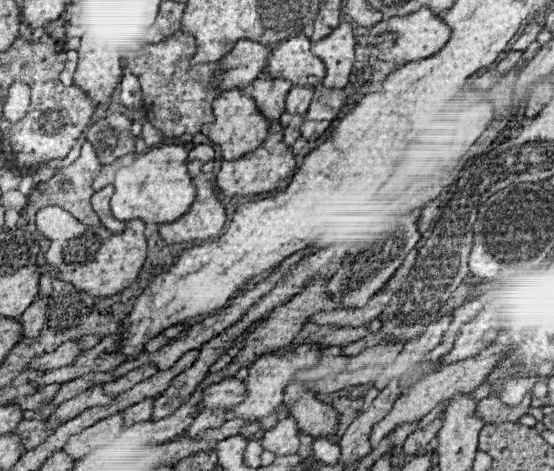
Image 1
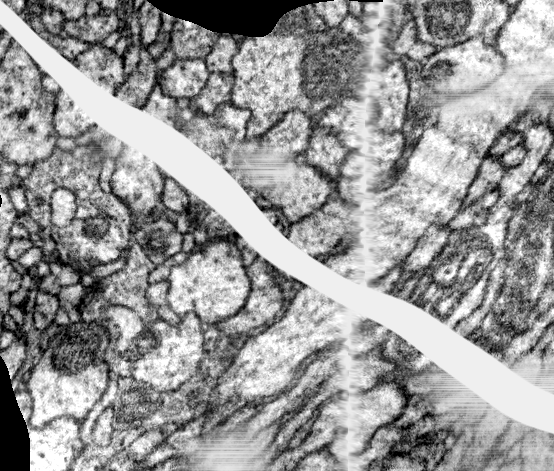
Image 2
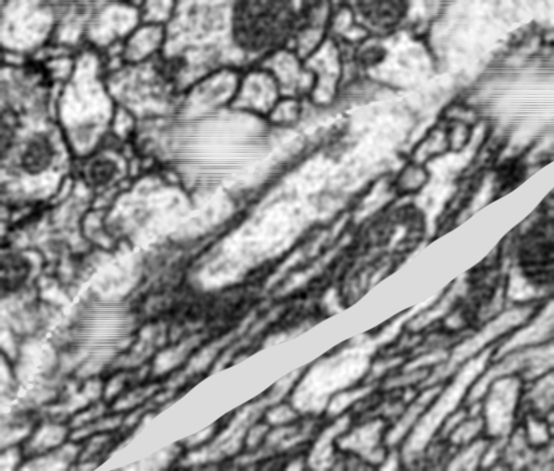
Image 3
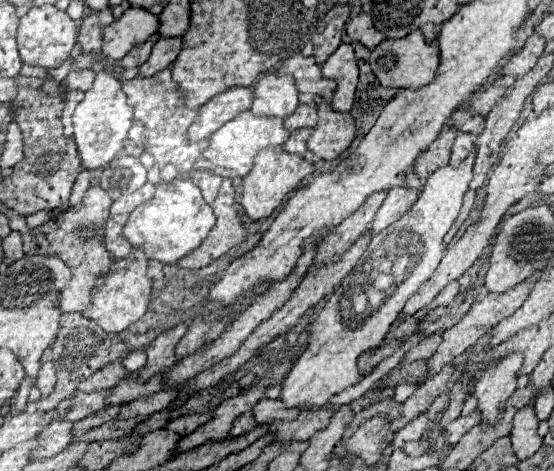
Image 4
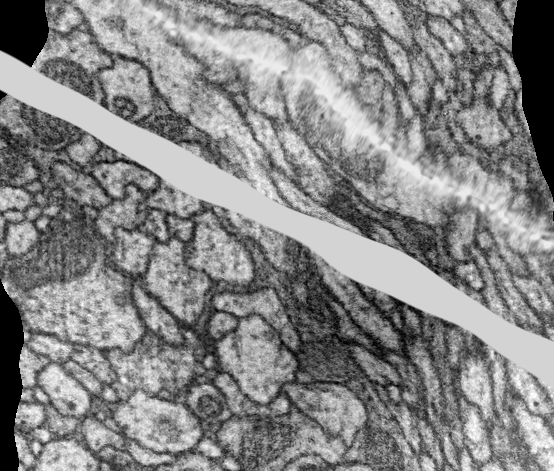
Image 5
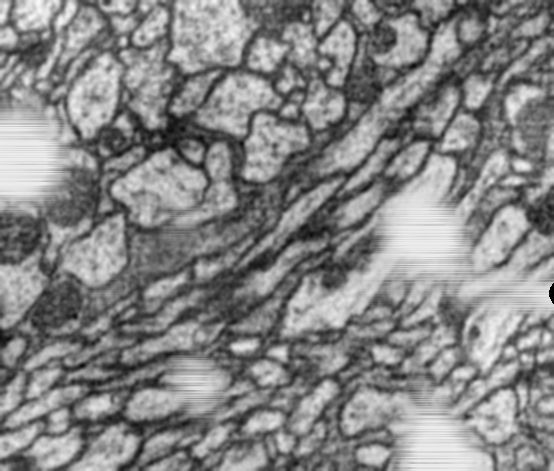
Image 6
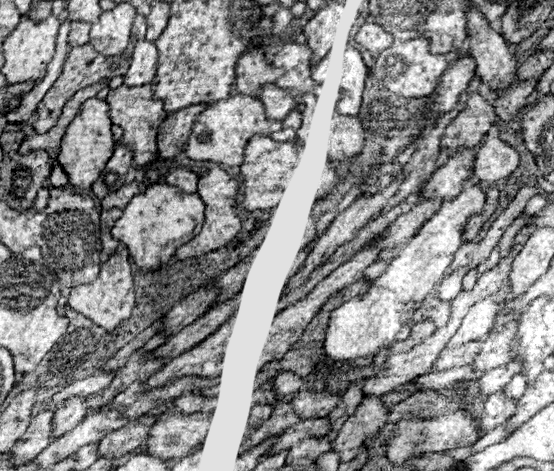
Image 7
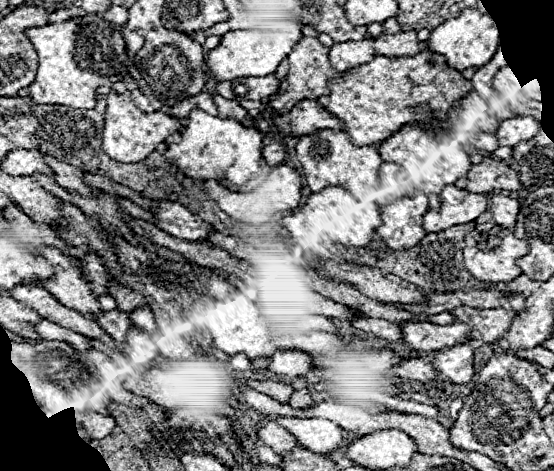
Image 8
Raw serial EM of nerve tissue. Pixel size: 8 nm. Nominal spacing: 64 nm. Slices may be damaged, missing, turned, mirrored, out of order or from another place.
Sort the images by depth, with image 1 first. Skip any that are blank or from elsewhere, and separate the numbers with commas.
1, 2, 3, 4, 5, 6, 7, 8

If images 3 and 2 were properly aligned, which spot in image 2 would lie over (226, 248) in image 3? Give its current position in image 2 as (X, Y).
(279, 334)

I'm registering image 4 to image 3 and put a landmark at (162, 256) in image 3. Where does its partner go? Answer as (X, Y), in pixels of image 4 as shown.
(169, 283)

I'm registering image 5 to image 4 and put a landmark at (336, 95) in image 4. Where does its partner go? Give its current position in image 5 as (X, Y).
(141, 186)

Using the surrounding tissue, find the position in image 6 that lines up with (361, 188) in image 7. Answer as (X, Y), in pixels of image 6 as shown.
(339, 159)

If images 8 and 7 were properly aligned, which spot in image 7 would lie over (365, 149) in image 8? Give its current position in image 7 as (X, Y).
(229, 100)

